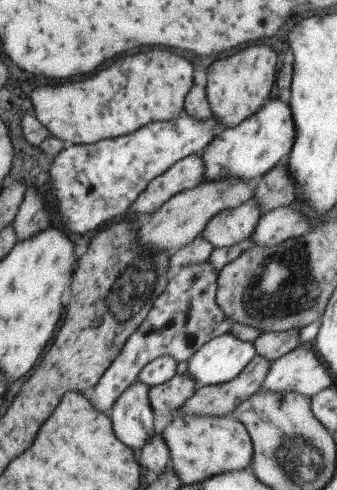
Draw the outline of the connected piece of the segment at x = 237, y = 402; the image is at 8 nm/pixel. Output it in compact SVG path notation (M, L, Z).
M255 356L229 382L198 388L176 416L224 417L257 394L271 370L271 360Z

